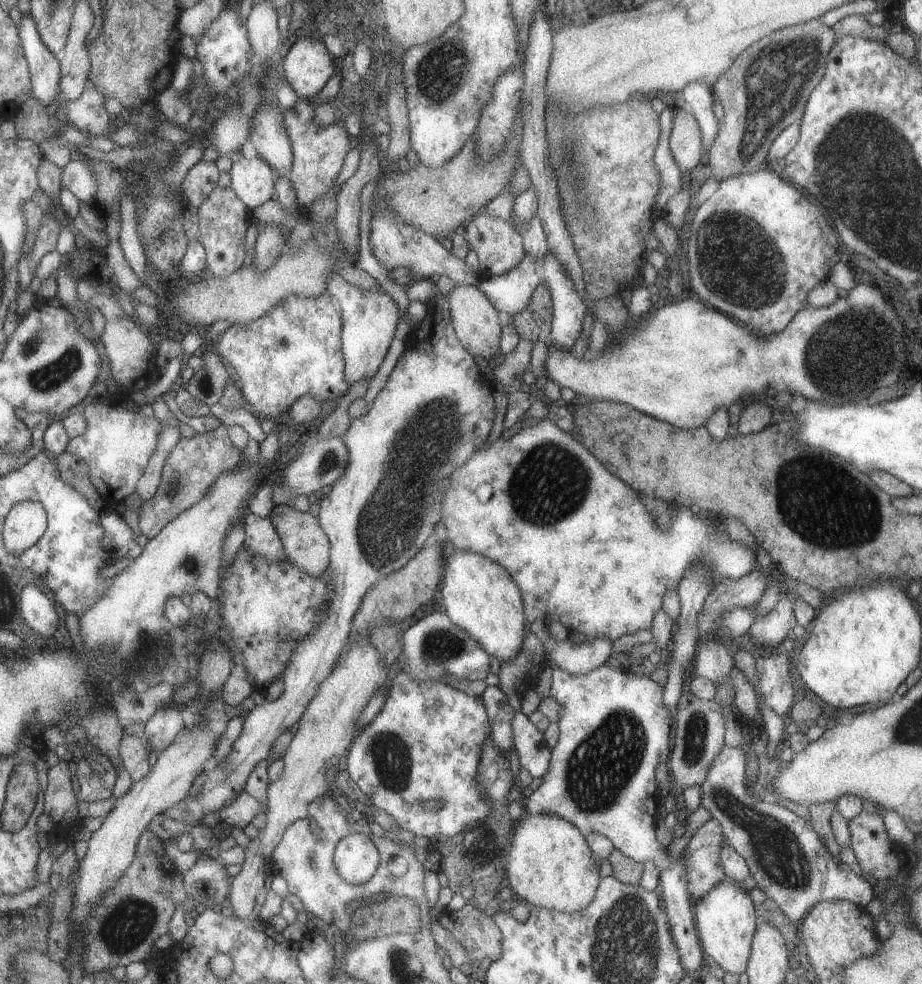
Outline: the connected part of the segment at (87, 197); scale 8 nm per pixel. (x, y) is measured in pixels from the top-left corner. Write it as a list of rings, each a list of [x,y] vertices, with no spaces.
[[[80,156],[76,162],[70,161],[61,169],[60,186],[66,188],[79,203],[93,202],[97,182],[84,157]]]

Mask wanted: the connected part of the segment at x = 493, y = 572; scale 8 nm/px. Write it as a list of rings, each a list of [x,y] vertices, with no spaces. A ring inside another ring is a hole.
[[[449,547],[443,558],[443,574],[439,582],[443,596],[442,611],[453,624],[463,628],[489,657],[493,656],[500,663],[509,662],[521,650],[526,630],[519,588],[503,566],[477,552],[459,551]]]

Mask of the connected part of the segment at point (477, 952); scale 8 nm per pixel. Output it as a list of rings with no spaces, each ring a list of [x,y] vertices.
[[[472,903],[461,910],[448,910],[439,914],[439,924],[449,930],[453,938],[463,946],[467,957],[472,962],[483,958],[497,961],[501,956],[502,935],[491,917],[479,912]]]

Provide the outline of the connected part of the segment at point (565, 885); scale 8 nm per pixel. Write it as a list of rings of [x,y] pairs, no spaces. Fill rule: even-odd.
[[[523,809],[520,818],[514,824],[505,862],[505,885],[511,889],[514,896],[532,907],[544,907],[558,912],[579,912],[595,896],[597,884],[601,881],[598,868],[598,861],[593,858],[583,834],[571,822],[555,814],[528,814]]]

